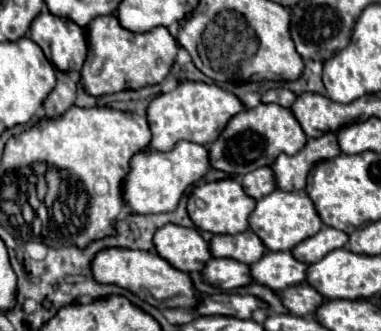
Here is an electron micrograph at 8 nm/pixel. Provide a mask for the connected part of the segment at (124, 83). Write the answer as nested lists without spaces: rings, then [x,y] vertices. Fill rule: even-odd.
[[[98,16],[86,26],[88,44],[92,54],[82,68],[82,86],[90,96],[106,96],[122,90],[140,90],[160,84],[172,70],[178,42],[164,28],[158,26],[150,32],[136,34],[120,26],[116,16]]]

